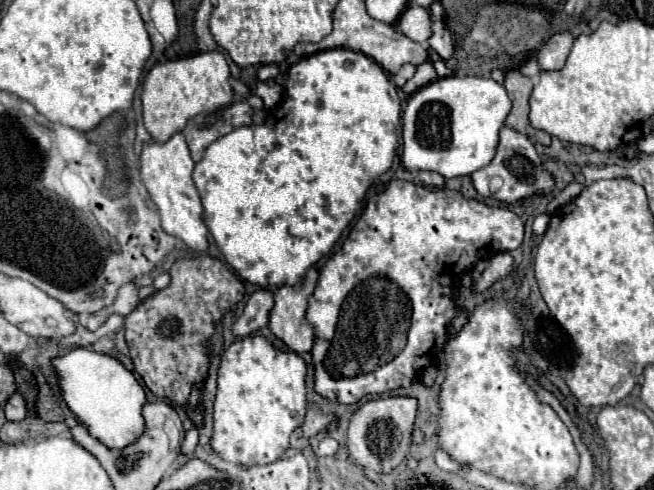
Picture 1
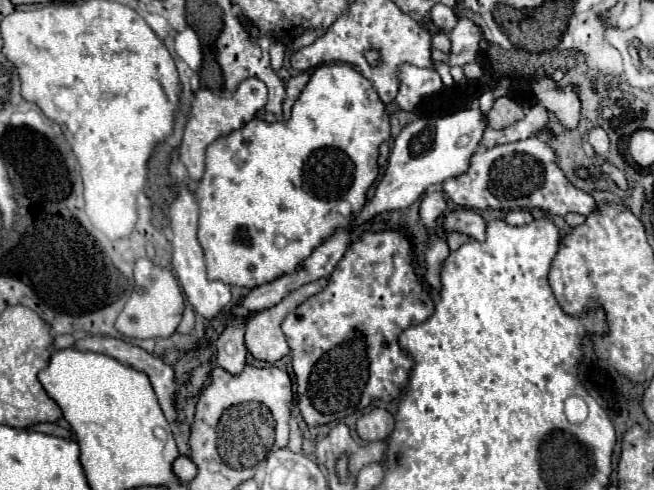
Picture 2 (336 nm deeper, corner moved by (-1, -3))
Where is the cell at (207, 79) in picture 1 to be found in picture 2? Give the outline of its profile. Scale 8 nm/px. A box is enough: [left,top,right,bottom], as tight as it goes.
[179,78,267,182]

